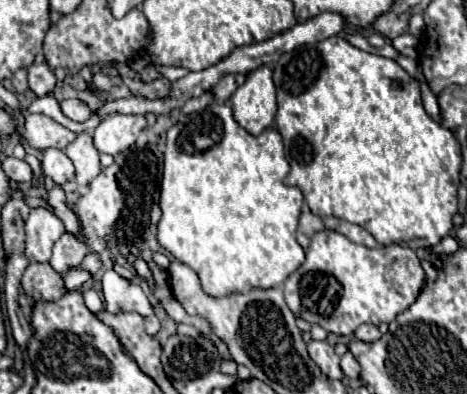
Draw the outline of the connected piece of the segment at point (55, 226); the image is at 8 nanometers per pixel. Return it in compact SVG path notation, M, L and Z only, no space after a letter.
M33 208L25 224L29 262L49 262L53 244L65 234L63 222L49 208Z

